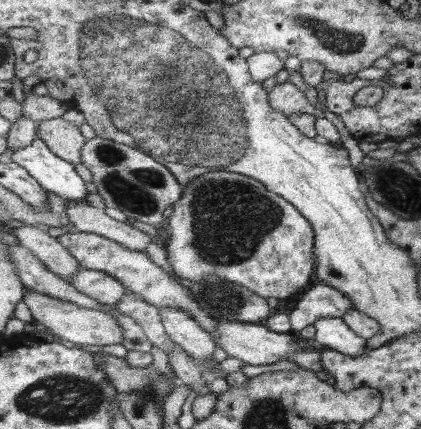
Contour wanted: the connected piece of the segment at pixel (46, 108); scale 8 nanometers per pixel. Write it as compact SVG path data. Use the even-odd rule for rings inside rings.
M31 88L24 95L22 105L23 115L38 123L47 122L47 120L53 120L53 118L61 118L71 108L70 103L64 103L49 94L39 96Z

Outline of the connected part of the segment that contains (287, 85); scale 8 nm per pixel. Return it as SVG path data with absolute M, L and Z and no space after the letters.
M288 80L279 83L270 91L270 103L275 110L281 110L289 116L293 113L308 113L311 115L320 115L318 108L311 106L305 92L299 90L295 84Z

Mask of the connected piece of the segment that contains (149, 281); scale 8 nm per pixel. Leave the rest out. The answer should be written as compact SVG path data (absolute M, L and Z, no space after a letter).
M70 230L67 234L58 236L58 239L79 260L83 269L99 270L110 274L113 278L119 279L128 291L140 294L143 299L156 307L177 307L191 313L192 317L198 320L200 325L214 336L214 332L218 329L217 319L203 310L192 292L186 287L184 280L170 269L157 266L145 251L131 250L113 239L105 238L105 236L94 232L71 232Z

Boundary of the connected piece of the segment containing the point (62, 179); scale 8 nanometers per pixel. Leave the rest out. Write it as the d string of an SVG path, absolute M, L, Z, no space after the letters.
M42 138L16 150L11 158L30 171L43 188L60 197L83 200L89 193L87 182L75 172L75 165L55 154Z

